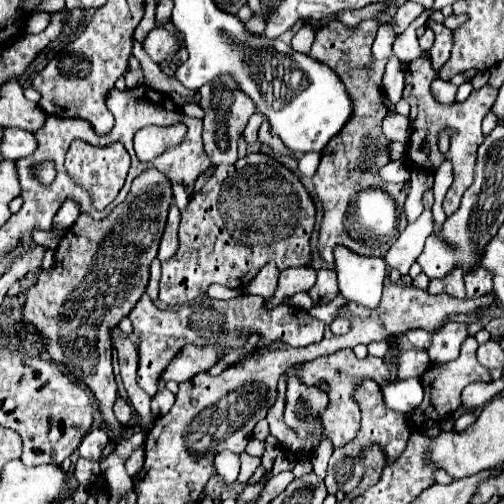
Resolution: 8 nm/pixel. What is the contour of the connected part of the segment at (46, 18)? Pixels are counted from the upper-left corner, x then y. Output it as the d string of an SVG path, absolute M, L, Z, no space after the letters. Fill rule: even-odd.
M41 12L27 17L25 22L25 32L28 34L38 34L42 32L50 22L50 14Z

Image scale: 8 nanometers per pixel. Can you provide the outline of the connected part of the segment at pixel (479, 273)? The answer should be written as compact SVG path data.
M477 266L473 272L465 272L463 274L463 280L465 280L467 298L479 298L483 294L493 292L491 274L485 268L481 268L481 266Z

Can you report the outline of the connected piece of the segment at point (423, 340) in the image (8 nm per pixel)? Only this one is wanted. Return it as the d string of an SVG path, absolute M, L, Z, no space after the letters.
M413 328L409 332L405 332L405 338L415 346L415 348L427 348L429 346L429 340L431 340L431 334L423 328Z

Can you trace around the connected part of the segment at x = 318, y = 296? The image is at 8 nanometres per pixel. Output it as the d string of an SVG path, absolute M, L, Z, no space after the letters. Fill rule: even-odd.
M331 268L319 270L315 286L311 290L307 290L307 294L311 296L311 300L315 304L327 304L327 302L331 302L337 296L337 292L339 292L339 288L337 288L337 276L335 276L335 270L331 270Z

